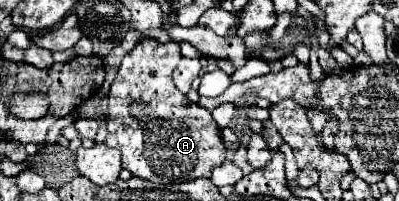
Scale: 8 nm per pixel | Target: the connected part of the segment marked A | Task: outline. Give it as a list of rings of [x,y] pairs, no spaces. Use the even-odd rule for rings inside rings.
[[[141,41],[119,65],[117,77],[109,91],[109,117],[107,117],[107,147],[115,147],[123,155],[123,167],[135,177],[155,183],[183,183],[197,177],[211,177],[211,169],[221,165],[227,155],[227,147],[221,137],[221,129],[211,117],[211,111],[199,103],[189,101],[173,83],[173,71],[181,61],[179,45],[175,41]]]

